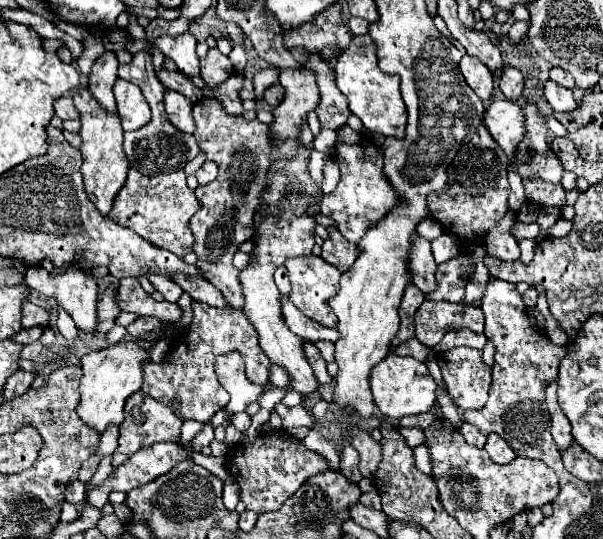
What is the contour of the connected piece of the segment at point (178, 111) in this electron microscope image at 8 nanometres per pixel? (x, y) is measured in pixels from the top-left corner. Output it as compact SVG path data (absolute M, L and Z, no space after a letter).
M166 91L164 93L164 107L166 107L166 113L168 113L174 127L178 127L184 133L194 133L196 131L190 99L180 95L178 91Z

